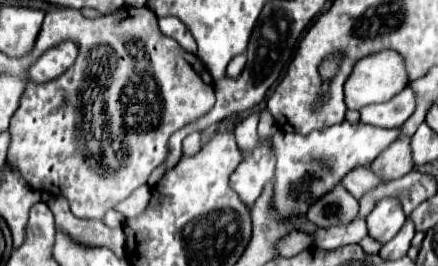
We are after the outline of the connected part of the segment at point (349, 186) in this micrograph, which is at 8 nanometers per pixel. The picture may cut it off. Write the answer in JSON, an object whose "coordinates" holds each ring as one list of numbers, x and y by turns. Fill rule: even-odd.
{"coordinates":[[362,166,362,168,356,168,352,172,348,172,342,180,342,186,356,198,360,200,368,190,376,188,380,184,380,180,368,170,368,166]]}

